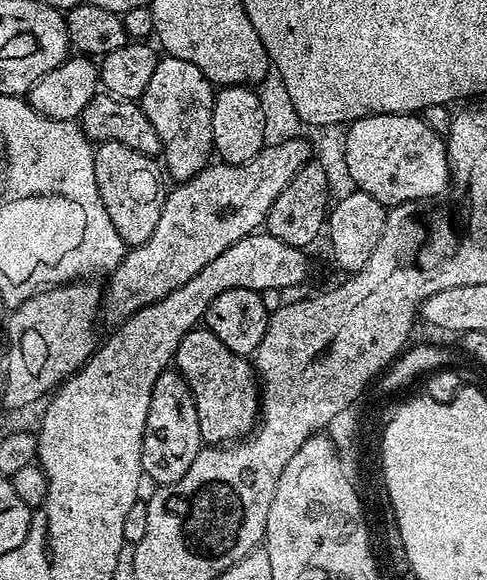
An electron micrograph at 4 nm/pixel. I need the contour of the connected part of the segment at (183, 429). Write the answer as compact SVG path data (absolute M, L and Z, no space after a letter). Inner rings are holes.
M168 369L157 377L157 385L153 385L153 393L149 397L149 413L145 416L145 433L141 441L141 465L144 476L152 479L152 484L162 485L181 481L185 473L189 473L189 465L197 461L197 453L203 450L205 444L201 437L201 425L197 421L197 405L191 392L191 387L178 370Z

